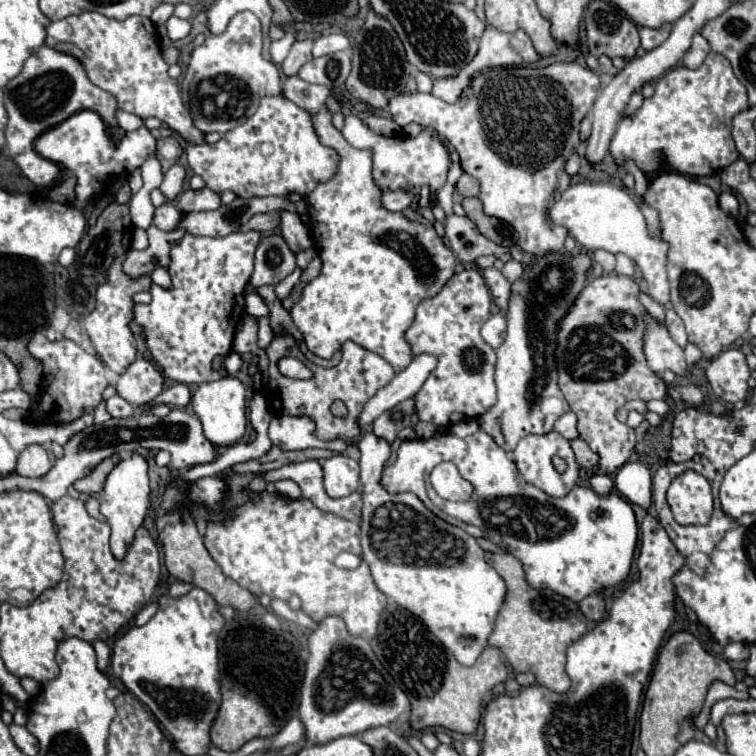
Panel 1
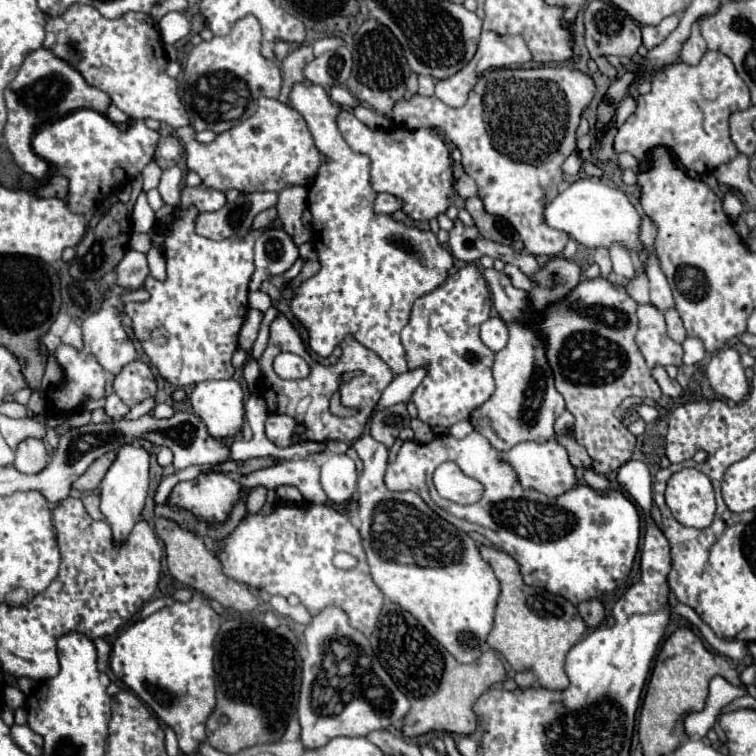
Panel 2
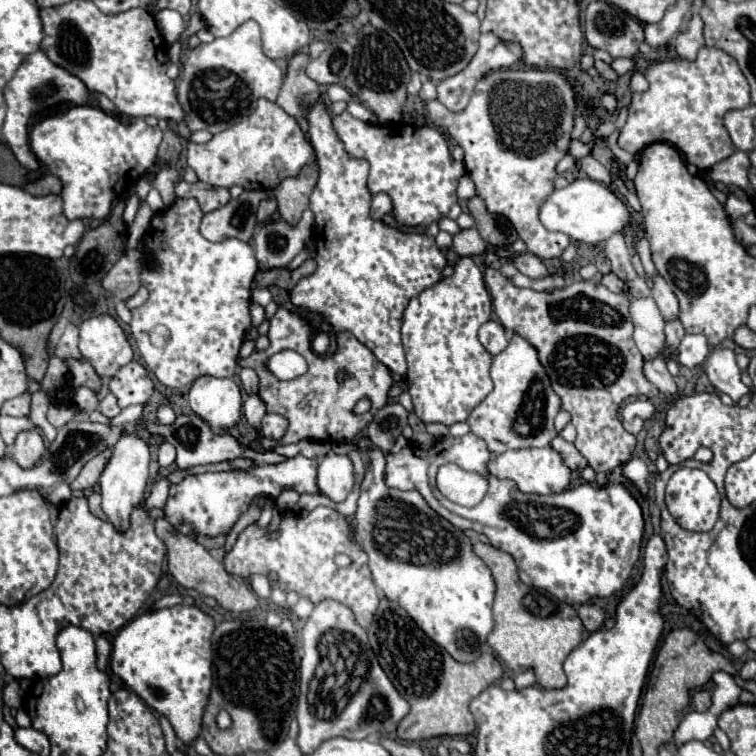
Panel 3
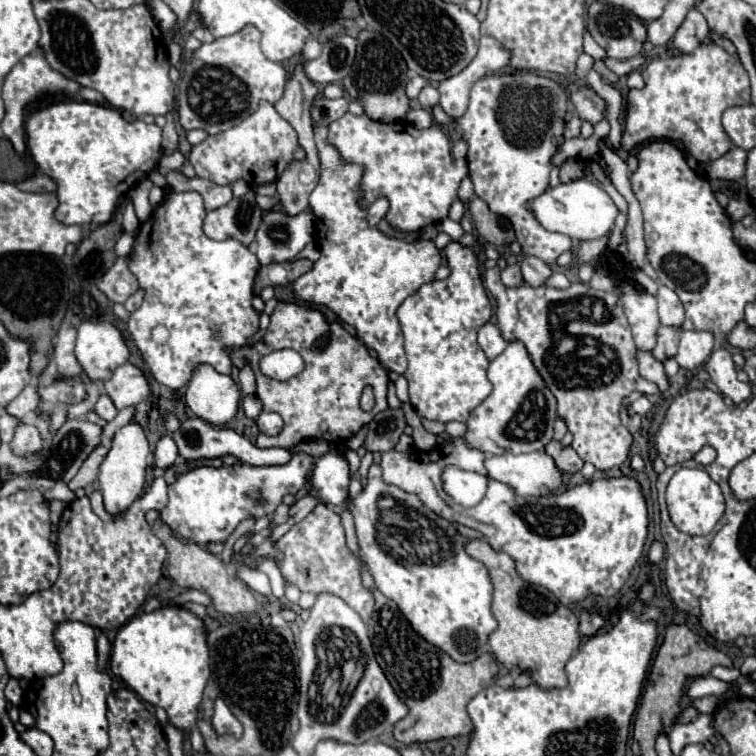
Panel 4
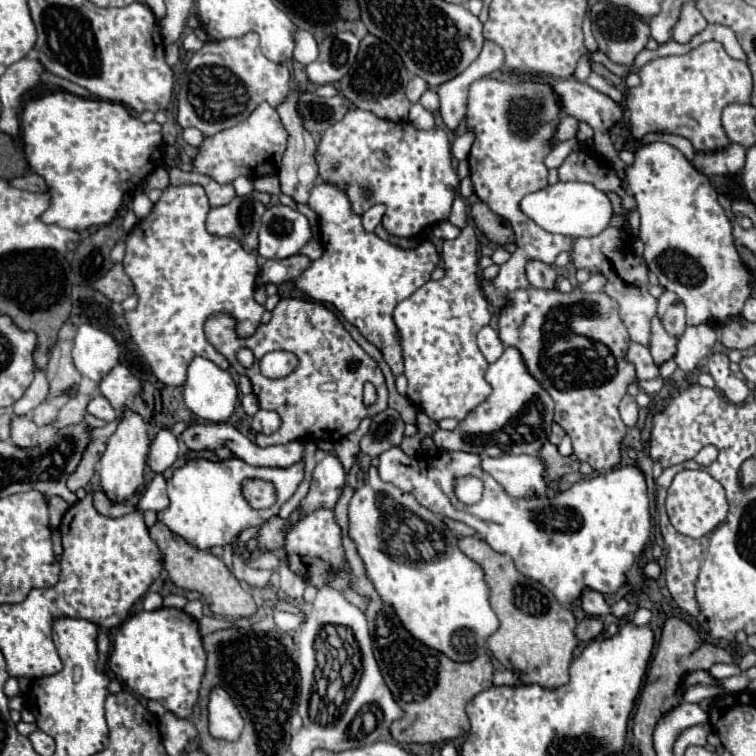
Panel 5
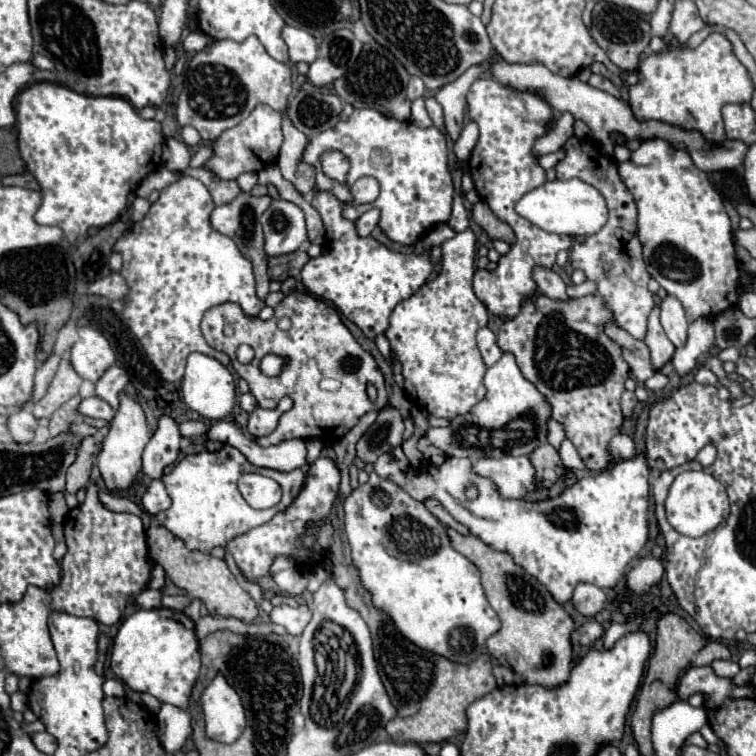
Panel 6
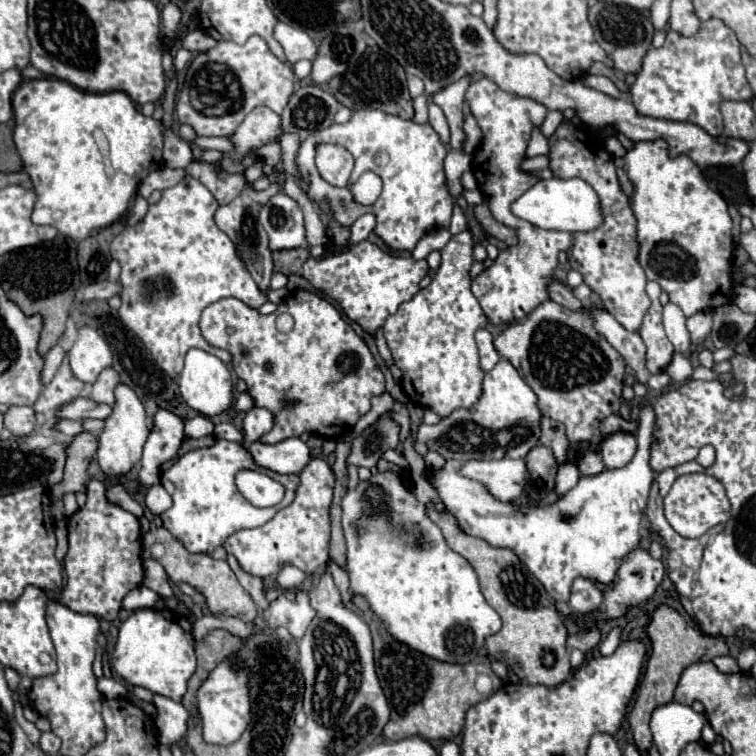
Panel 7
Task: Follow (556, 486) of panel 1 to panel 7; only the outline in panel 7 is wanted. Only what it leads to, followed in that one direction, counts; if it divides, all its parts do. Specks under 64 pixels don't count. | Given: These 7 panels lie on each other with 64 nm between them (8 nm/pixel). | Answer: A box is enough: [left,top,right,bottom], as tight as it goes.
[462,458,528,502]

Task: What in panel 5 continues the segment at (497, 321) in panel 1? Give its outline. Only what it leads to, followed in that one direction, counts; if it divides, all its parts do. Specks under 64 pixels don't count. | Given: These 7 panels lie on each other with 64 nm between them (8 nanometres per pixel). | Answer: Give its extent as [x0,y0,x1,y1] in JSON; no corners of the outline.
[478,326,504,362]

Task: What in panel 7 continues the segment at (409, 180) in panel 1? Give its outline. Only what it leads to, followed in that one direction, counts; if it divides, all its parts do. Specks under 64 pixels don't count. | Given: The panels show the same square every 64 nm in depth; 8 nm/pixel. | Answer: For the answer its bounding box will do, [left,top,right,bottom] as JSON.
[296,110,454,250]

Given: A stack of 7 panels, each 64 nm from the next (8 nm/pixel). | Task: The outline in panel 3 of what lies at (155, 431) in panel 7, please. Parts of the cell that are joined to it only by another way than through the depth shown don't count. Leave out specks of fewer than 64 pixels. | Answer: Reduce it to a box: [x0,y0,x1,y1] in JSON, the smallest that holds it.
[158,444,176,468]

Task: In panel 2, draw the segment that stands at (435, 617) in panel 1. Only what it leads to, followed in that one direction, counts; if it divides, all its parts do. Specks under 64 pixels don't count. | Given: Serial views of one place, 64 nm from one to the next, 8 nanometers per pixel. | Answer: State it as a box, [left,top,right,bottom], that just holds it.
[354,434,500,664]

